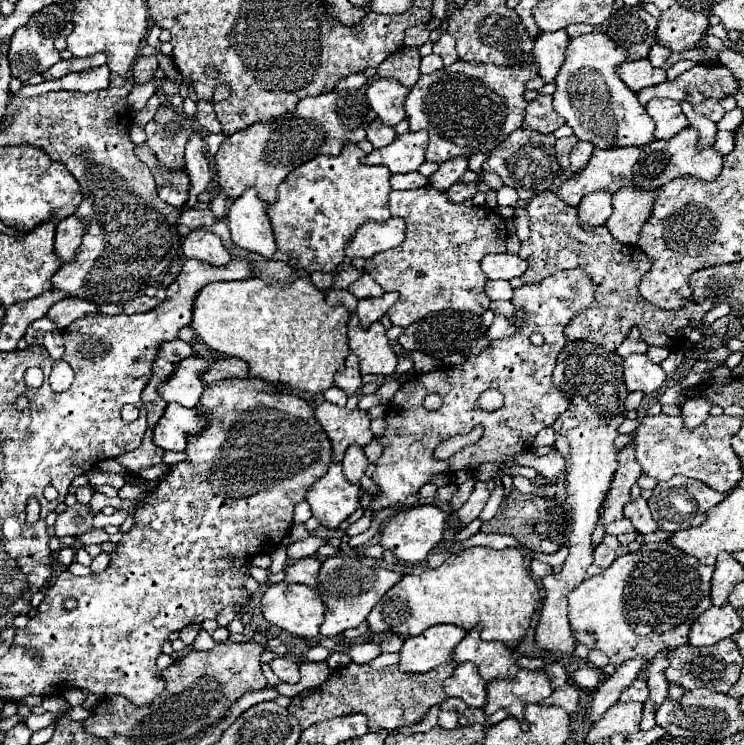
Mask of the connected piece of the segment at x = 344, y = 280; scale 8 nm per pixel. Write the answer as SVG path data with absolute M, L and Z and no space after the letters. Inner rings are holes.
M353 266L341 270L341 272L335 276L333 288L349 288L357 278L361 278L363 272L365 272L365 270L357 270L357 268L353 268Z

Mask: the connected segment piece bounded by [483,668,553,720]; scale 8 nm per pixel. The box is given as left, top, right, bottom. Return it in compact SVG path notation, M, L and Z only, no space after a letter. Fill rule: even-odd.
M521 668L513 680L491 680L487 684L487 704L483 710L485 714L493 714L503 708L517 720L523 720L525 704L541 702L551 692L549 674Z

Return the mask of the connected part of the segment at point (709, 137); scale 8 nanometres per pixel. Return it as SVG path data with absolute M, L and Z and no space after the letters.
M681 102L681 108L689 120L689 124L693 128L699 130L699 138L701 138L701 146L709 146L715 142L715 134L717 134L717 124L711 122L709 118L701 116L699 112L695 112L695 106L691 102Z

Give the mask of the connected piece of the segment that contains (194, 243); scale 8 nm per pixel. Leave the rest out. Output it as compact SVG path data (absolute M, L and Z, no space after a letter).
M203 226L191 230L187 236L183 236L181 246L183 246L185 258L203 260L213 266L225 266L231 260L221 238Z

